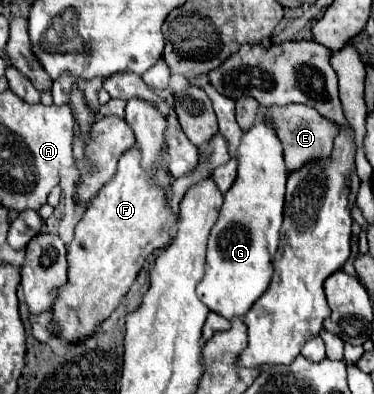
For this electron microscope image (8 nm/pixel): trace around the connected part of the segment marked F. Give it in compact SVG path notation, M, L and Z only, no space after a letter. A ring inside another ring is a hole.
M131 147L129 151L125 151L125 155L121 155L115 177L109 183L105 183L99 189L99 193L91 199L89 209L75 227L75 239L67 247L69 281L65 287L61 287L53 305L53 319L59 323L61 337L73 341L75 337L89 335L103 319L107 319L137 279L145 259L153 251L163 249L171 243L171 233L175 225L177 215L173 213L167 201L167 189L157 187L157 183L153 183L153 175L141 167L141 151L137 151L137 147Z

